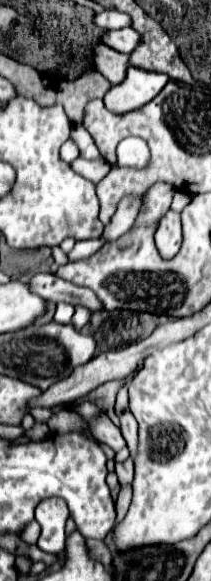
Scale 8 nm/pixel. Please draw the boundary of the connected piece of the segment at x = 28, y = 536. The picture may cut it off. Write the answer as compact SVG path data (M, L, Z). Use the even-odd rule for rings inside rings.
M33 520L25 526L21 533L19 533L19 537L21 537L24 542L35 545L40 536L40 532L40 528L36 528L36 522Z

